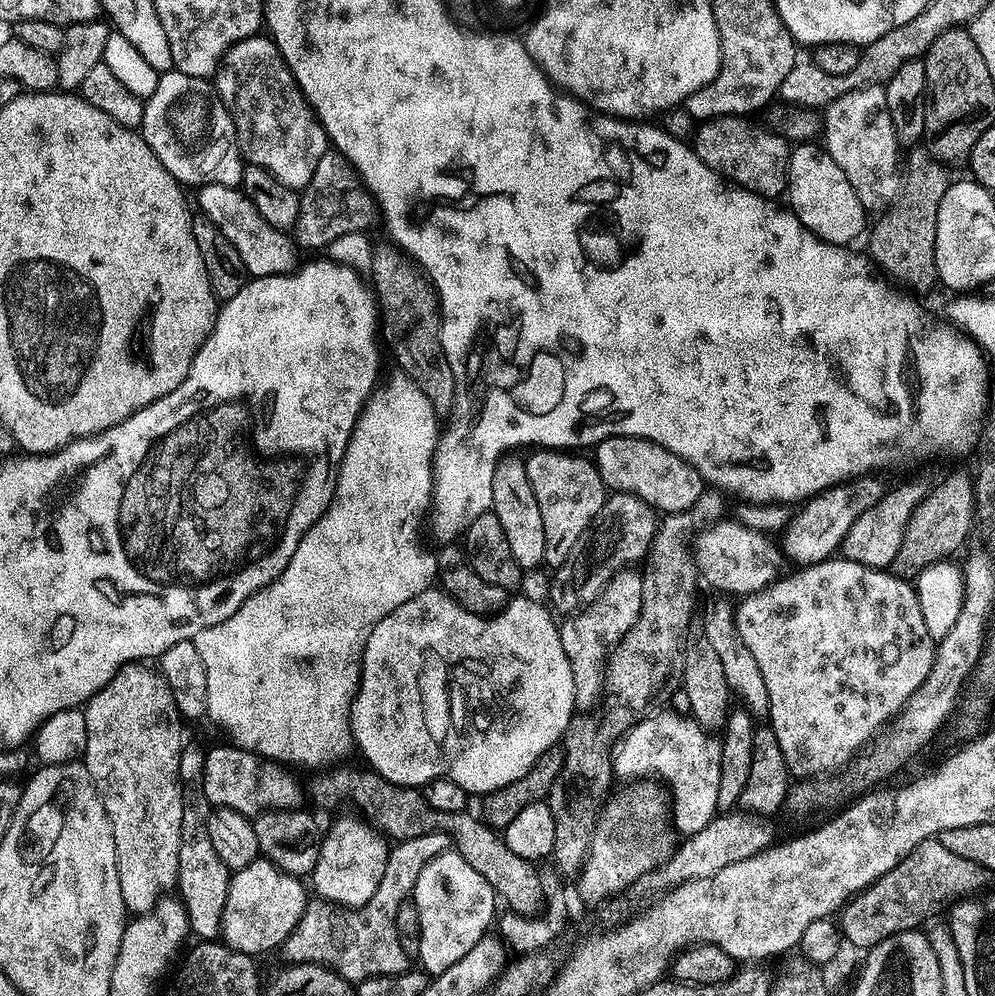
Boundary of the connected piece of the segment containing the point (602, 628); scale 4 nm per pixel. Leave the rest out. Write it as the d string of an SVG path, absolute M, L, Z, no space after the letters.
M636 570L613 574L593 604L579 609L573 620L559 625L562 650L566 650L566 662L570 662L570 674L574 674L574 702L577 709L588 710L597 703L604 687L604 670L610 649L632 629L633 621L624 620L623 612L627 608L635 609L639 605L644 581L639 571L632 571Z

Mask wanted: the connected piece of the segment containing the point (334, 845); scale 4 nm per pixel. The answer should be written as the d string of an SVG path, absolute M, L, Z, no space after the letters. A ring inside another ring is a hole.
M340 816L329 828L327 825L320 842L320 857L310 873L310 884L312 880L319 899L329 900L348 910L362 908L366 902L370 902L370 898L374 898L374 890L378 890L386 874L390 851L389 841L380 828L356 816Z

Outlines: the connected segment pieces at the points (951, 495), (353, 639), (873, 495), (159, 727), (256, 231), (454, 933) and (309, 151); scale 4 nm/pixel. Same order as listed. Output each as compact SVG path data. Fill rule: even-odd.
M952 472L936 489L929 491L920 505L910 514L906 534L902 538L902 547L891 571L901 578L915 578L932 564L947 561L964 544L968 531L972 528L972 516L977 511L973 492L973 477L964 472Z
M395 374L388 381L381 383L379 387L373 391L372 395L364 402L363 408L360 410L360 417L356 420L356 425L352 431L352 436L348 439L348 445L344 451L344 457L340 459L338 471L334 476L334 491L332 493L332 501L327 510L322 514L322 518L318 518L318 522L314 522L314 526L310 526L310 530L298 542L298 550L294 550L294 558L290 558L290 562L286 566L286 570L282 570L282 574L278 574L278 578L270 581L265 588L259 588L250 598L246 598L242 602L242 606L238 606L238 610L234 614L230 614L230 618L226 618L226 622L222 622L218 626L210 626L203 628L196 635L196 645L198 646L198 654L202 654L202 666L206 666L206 698L208 699L207 719L213 720L226 735L229 736L231 743L237 748L244 748L248 752L254 752L257 756L279 762L285 766L293 766L292 764L301 764L304 768L316 768L315 770L324 770L329 766L339 765L348 756L348 751L353 751L354 741L352 738L352 704L356 700L356 693L360 691L360 664L364 660L364 647L370 638L370 634L374 630L374 626L378 626L378 622L382 622L382 618L386 618L386 614L390 614L394 610L398 610L398 606L402 606L402 602L410 602L410 598L414 598L418 594L422 594L427 588L433 587L436 576L436 560L430 553L426 552L416 541L416 519L420 516L420 511L429 507L432 499L432 459L436 453L436 442L438 439L438 424L436 428L436 419L438 413L434 406L430 406L430 398L426 398L426 394L422 394L422 390L409 378L403 374Z
M875 475L862 476L859 480L849 480L843 486L828 488L825 492L819 492L811 500L803 501L801 510L797 516L793 515L783 529L784 544L782 540L782 551L789 561L793 560L796 566L807 566L817 564L829 559L832 552L841 547L858 514L866 514L874 502L884 497L885 485L880 485Z
M144 662L123 664L114 674L114 678L110 678L108 685L101 692L95 692L92 699L88 701L86 707L83 709L84 717L86 718L88 741L86 742L86 750L82 757L82 763L88 769L92 781L96 783L96 793L100 796L100 801L104 804L106 814L110 818L110 830L114 834L118 882L122 886L124 907L132 914L143 914L149 911L165 893L163 891L168 887L171 889L175 885L176 875L178 874L178 846L182 842L184 789L180 783L180 755L186 743L186 737L184 737L184 727L186 727L186 724L181 717L178 706L174 702L174 694L170 694L170 686L164 681L164 677L160 675L155 667L147 668L148 666Z
M201 184L197 192L200 192L196 196L200 203L199 211L210 218L210 222L214 222L214 226L218 226L226 238L230 238L234 250L238 250L238 255L242 257L249 277L286 276L297 267L298 248L293 237L283 228L270 226L270 222L258 214L254 202L250 202L250 198L239 187Z
M454 850L438 854L418 874L411 899L418 906L420 919L419 967L429 977L440 976L454 962L460 961L482 937L489 935L491 926L497 919L496 904L498 897L490 882L466 862ZM493 919L493 920L492 920Z
M264 34L247 36L246 39L237 42L235 46L225 54L222 66L223 68L217 69L214 83L216 85L216 91L222 98L224 105L226 105L232 114L232 121L235 124L236 130L236 141L242 157L248 164L258 165L258 167L264 168L270 173L274 173L275 177L284 185L288 185L297 190L302 190L309 184L310 178L313 177L314 169L321 162L323 154L330 150L330 141L325 132L325 128L321 126L320 120L316 116L315 109L305 97L304 92L298 87L296 77L293 75L292 71L284 65L284 58L281 56L281 52L278 50L276 44L273 43L271 37Z

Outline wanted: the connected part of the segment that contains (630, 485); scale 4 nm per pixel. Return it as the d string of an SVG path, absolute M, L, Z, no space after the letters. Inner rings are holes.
M611 436L595 445L594 452L594 463L605 489L636 496L657 513L684 512L694 506L694 502L698 502L700 495L706 491L704 479L694 466L652 440L637 436Z

